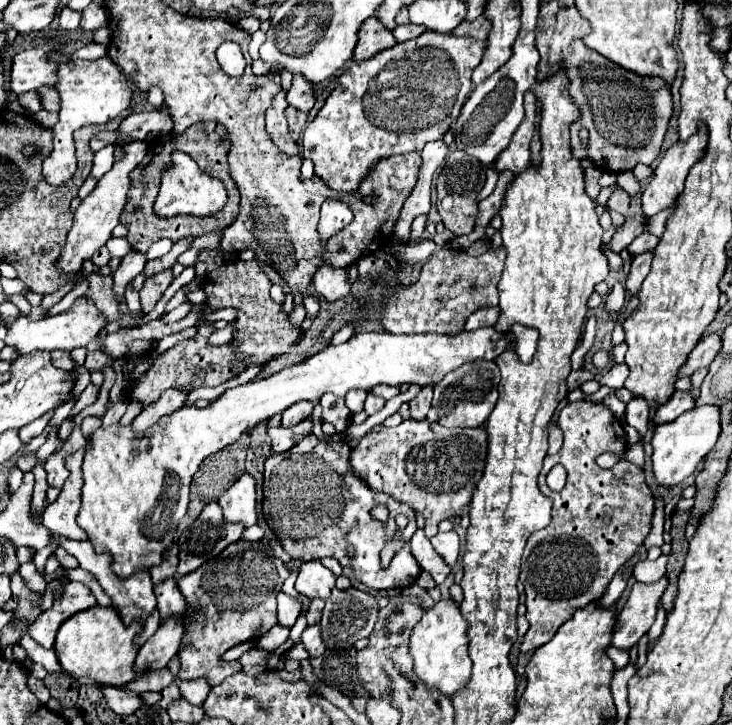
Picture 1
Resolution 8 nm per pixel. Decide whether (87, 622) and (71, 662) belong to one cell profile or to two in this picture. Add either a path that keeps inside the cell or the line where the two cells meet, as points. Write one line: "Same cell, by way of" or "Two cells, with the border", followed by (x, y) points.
Same cell, by way of (83, 642)

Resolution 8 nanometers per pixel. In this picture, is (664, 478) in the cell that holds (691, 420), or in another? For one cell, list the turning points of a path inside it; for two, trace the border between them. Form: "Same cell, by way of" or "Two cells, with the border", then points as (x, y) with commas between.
Same cell, by way of (681, 448)

